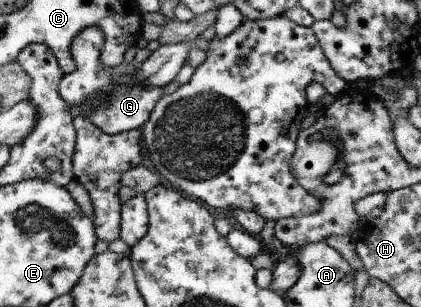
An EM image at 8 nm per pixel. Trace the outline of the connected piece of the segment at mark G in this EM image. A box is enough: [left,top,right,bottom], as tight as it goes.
[58,27,161,135]

